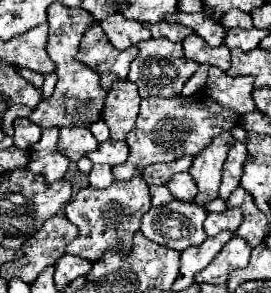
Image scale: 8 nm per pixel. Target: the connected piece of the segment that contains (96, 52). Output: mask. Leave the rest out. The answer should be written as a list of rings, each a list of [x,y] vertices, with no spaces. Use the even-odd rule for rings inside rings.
[[[95,23],[87,29],[87,35],[83,35],[75,59],[95,73],[113,73],[119,79],[125,79],[129,73],[129,65],[137,57],[137,53],[137,47],[129,47],[125,51],[115,49],[103,33],[101,25]]]

